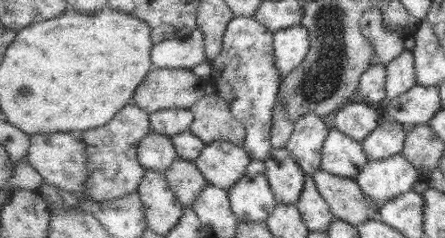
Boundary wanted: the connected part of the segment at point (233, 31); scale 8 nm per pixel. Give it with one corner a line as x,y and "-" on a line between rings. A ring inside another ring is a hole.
234,16
224,36
223,50
210,63
212,74
209,80
216,86
218,96
225,96
227,102
231,102
231,114
246,126
245,147
249,151
251,158
257,161
264,161
273,150
271,140
272,123
274,109
276,108
282,85
283,74
279,70
274,53
274,33
254,16

